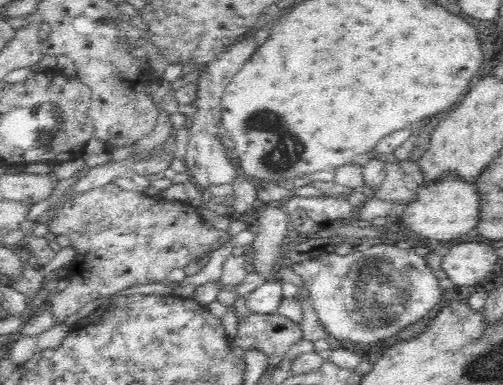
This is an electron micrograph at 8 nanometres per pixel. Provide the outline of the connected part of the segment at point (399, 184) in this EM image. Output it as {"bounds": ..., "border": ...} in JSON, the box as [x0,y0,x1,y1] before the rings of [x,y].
{"bounds":[370,161,421,207],"border":[[[385,161],[385,171],[386,176],[381,188],[370,195],[386,202],[402,204],[404,207],[411,204],[417,198],[421,185],[417,183],[417,176],[405,174],[397,161]]]}

